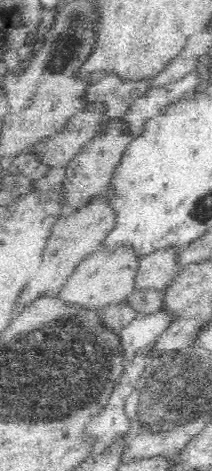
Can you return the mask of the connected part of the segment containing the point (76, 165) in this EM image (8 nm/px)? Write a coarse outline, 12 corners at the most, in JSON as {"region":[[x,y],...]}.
{"region":[[105,124],[65,165],[64,213],[108,189],[114,168],[134,138]]}

